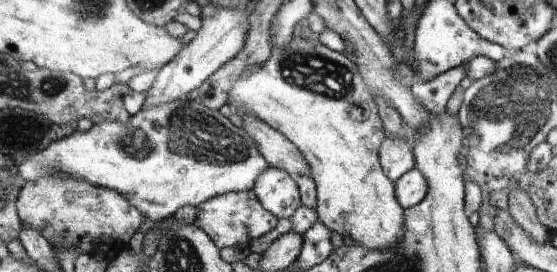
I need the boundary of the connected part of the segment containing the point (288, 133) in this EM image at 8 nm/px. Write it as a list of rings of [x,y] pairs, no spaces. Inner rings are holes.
[[[294,38],[287,46],[273,45],[271,58],[264,66],[252,67],[248,74],[241,72],[231,84],[228,98],[233,108],[241,107],[248,113],[255,113],[275,130],[280,130],[305,157],[310,176],[317,185],[316,209],[321,221],[343,237],[348,236],[355,244],[371,250],[391,249],[402,243],[406,209],[398,201],[396,183],[383,170],[380,161],[386,130],[375,106],[376,99],[352,56],[331,50],[321,43],[315,46],[309,38]]]

